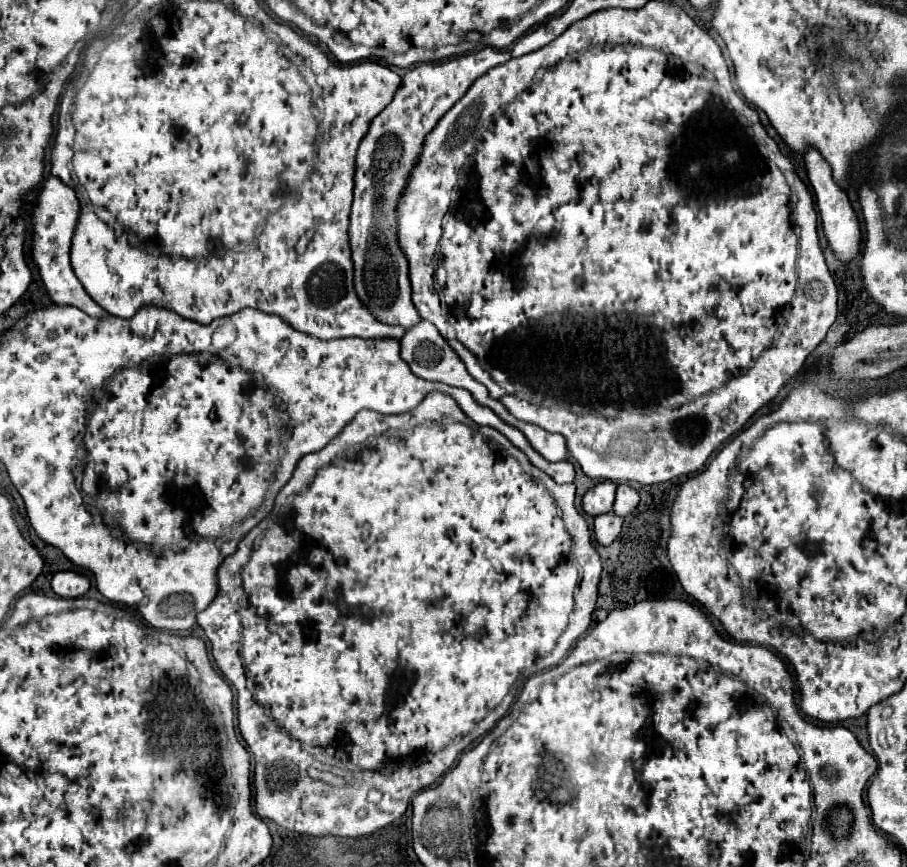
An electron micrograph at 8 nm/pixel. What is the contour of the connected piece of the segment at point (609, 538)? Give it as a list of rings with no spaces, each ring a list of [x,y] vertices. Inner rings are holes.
[[[606,512],[602,516],[596,516],[594,518],[594,536],[596,536],[596,542],[602,544],[602,546],[610,546],[620,530],[622,530],[622,518],[620,516],[614,516],[614,512]]]

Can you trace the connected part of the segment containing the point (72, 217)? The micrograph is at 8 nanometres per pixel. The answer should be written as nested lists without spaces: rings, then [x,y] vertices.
[[[48,176],[38,192],[38,206],[32,212],[32,222],[34,222],[34,240],[32,240],[32,258],[40,270],[42,282],[50,294],[50,298],[56,304],[64,306],[76,306],[88,316],[94,318],[106,318],[108,312],[100,308],[82,288],[80,280],[76,278],[72,264],[70,264],[70,246],[72,246],[72,236],[78,226],[78,216],[80,216],[80,202],[76,198],[76,192],[66,186],[60,178]]]

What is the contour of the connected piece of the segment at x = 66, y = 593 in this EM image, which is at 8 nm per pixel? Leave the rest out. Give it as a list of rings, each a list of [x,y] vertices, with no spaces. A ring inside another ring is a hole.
[[[56,572],[52,576],[52,590],[62,598],[80,598],[90,590],[90,578],[78,572]]]

